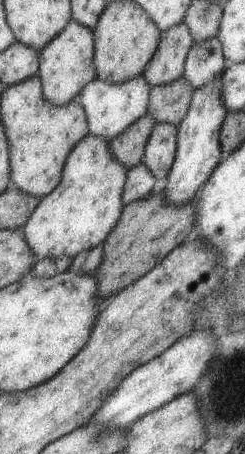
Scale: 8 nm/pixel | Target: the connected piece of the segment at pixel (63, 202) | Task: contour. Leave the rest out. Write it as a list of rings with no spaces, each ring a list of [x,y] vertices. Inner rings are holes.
[[[89,133],[79,141],[67,155],[61,182],[39,201],[21,228],[34,256],[74,257],[103,243],[121,218],[127,173],[128,168],[113,156],[105,137]]]

